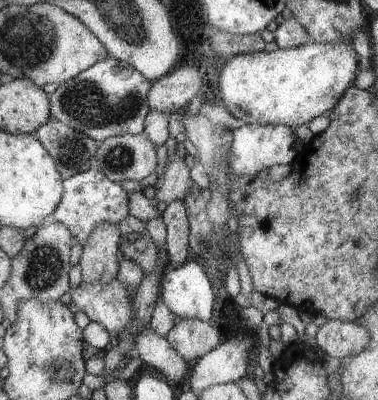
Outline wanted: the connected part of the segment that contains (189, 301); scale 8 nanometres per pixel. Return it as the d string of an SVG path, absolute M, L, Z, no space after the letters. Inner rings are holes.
M188 259L183 266L166 270L161 276L159 292L165 305L178 319L211 321L210 318L212 318L212 312L214 312L214 290L212 290L208 276L202 270L202 266L194 260Z

